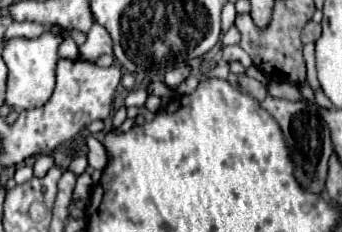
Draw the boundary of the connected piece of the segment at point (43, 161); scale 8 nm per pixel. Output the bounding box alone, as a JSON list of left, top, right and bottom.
[33,155,55,177]

